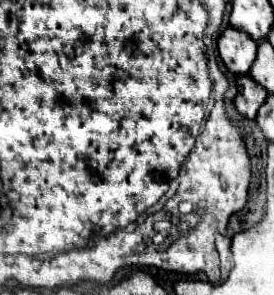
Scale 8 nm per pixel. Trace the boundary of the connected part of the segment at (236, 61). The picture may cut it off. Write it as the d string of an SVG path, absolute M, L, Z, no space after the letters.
M229 25L219 35L217 47L223 63L231 73L235 75L249 73L251 63L255 61L255 55L257 55L257 43L253 43L253 39L245 35L245 31L237 31L235 27Z

